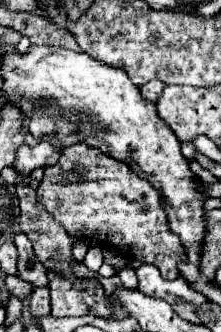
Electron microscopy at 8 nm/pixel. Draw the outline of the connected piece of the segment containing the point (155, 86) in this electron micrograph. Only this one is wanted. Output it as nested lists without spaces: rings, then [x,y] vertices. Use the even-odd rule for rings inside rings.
[[[152,79],[150,83],[146,83],[146,85],[142,85],[142,87],[140,87],[142,97],[144,97],[144,99],[148,99],[148,101],[152,101],[152,103],[156,103],[156,101],[160,99],[162,89],[164,89],[164,83],[162,83],[160,79]]]

